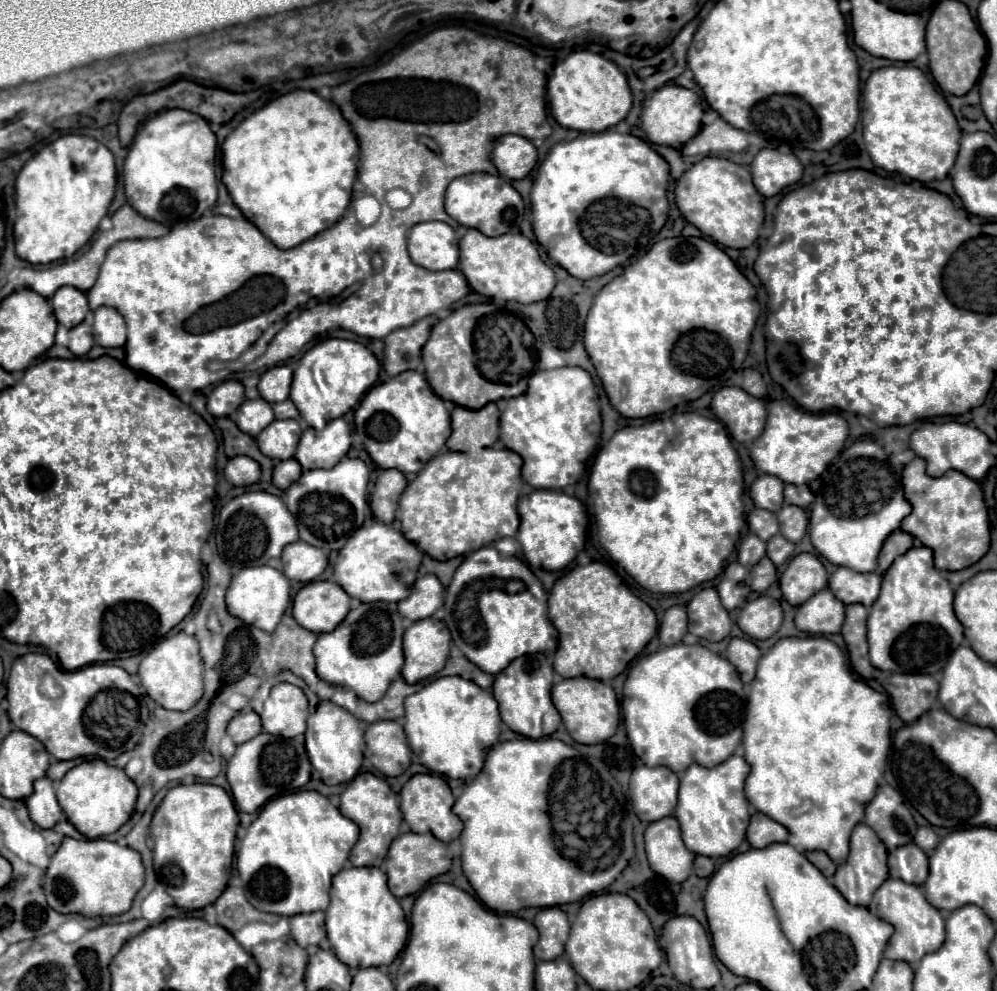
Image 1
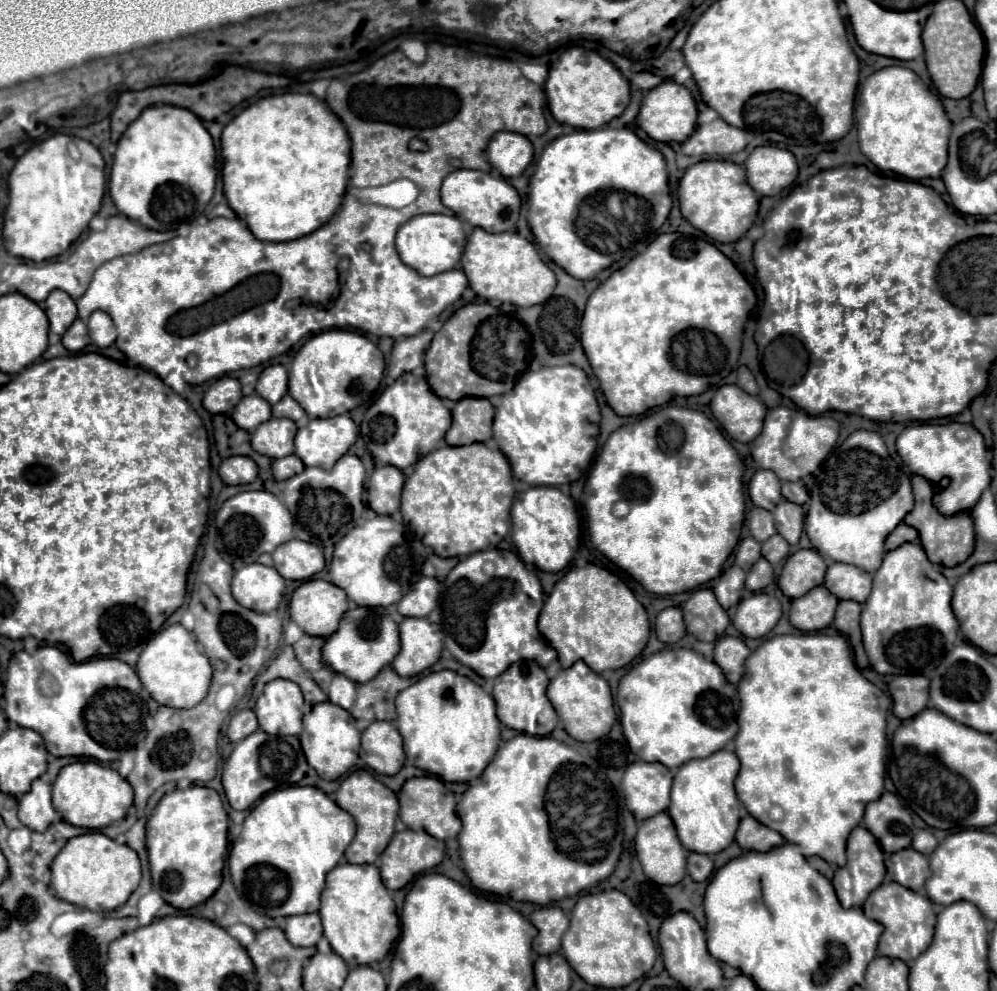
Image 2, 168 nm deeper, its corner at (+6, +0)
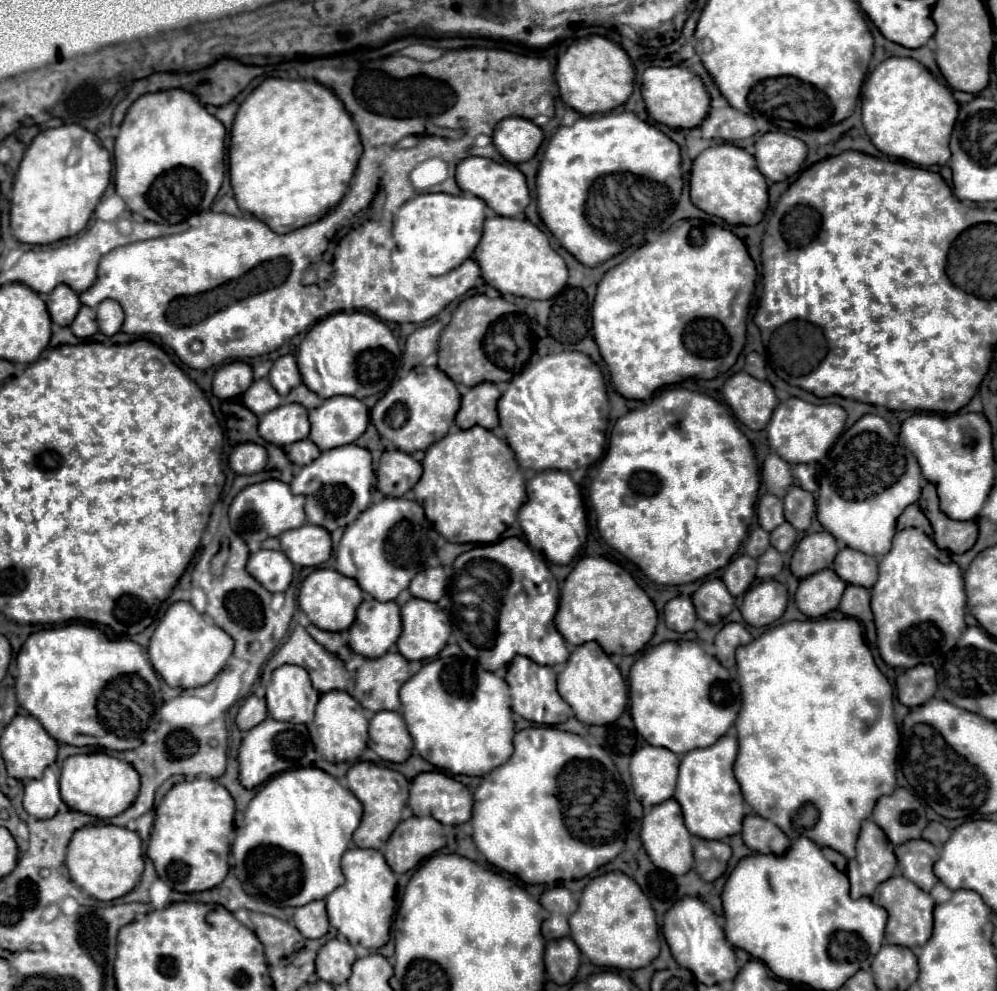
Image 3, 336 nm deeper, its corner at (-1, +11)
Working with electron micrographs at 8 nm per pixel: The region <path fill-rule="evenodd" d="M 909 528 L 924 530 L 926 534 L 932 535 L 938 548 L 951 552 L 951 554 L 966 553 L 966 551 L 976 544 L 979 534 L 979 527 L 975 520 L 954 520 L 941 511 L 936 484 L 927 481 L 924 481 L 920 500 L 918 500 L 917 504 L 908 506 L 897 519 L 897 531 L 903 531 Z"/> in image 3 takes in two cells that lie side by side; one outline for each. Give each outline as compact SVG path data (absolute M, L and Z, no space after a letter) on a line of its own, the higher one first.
M924 481L917 505L928 518L933 530L932 538L941 550L951 554L962 554L976 544L979 534L977 522L975 520L958 521L946 516L939 508L935 483Z
M917 504L908 506L897 519L897 531L903 531L904 529L909 528L922 529L926 534L933 534L928 518L924 515L924 512L920 510L919 505Z

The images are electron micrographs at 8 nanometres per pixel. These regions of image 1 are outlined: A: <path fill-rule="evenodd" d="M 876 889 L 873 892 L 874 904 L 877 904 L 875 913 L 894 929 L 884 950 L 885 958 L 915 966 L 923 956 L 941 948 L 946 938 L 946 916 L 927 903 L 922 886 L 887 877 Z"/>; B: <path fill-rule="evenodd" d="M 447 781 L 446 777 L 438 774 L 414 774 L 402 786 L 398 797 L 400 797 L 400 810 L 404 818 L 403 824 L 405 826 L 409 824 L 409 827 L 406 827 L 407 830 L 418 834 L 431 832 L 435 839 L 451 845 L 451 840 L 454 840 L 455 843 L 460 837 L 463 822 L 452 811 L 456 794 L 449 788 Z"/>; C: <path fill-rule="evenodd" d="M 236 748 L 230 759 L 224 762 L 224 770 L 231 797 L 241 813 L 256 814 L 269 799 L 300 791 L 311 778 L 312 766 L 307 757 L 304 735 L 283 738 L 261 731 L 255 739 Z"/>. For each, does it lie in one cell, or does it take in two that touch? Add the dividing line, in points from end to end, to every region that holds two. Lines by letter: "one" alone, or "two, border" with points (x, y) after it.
A: one
B: one
C: one

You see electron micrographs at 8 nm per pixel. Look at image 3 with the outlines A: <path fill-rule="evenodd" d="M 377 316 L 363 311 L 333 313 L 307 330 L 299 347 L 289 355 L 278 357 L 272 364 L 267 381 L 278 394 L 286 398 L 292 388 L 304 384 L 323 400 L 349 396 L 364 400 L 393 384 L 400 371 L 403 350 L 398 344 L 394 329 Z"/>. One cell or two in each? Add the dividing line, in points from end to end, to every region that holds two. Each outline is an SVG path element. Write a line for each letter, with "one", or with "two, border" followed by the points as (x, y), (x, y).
A: two, border (293, 352), (297, 368), (302, 383)

